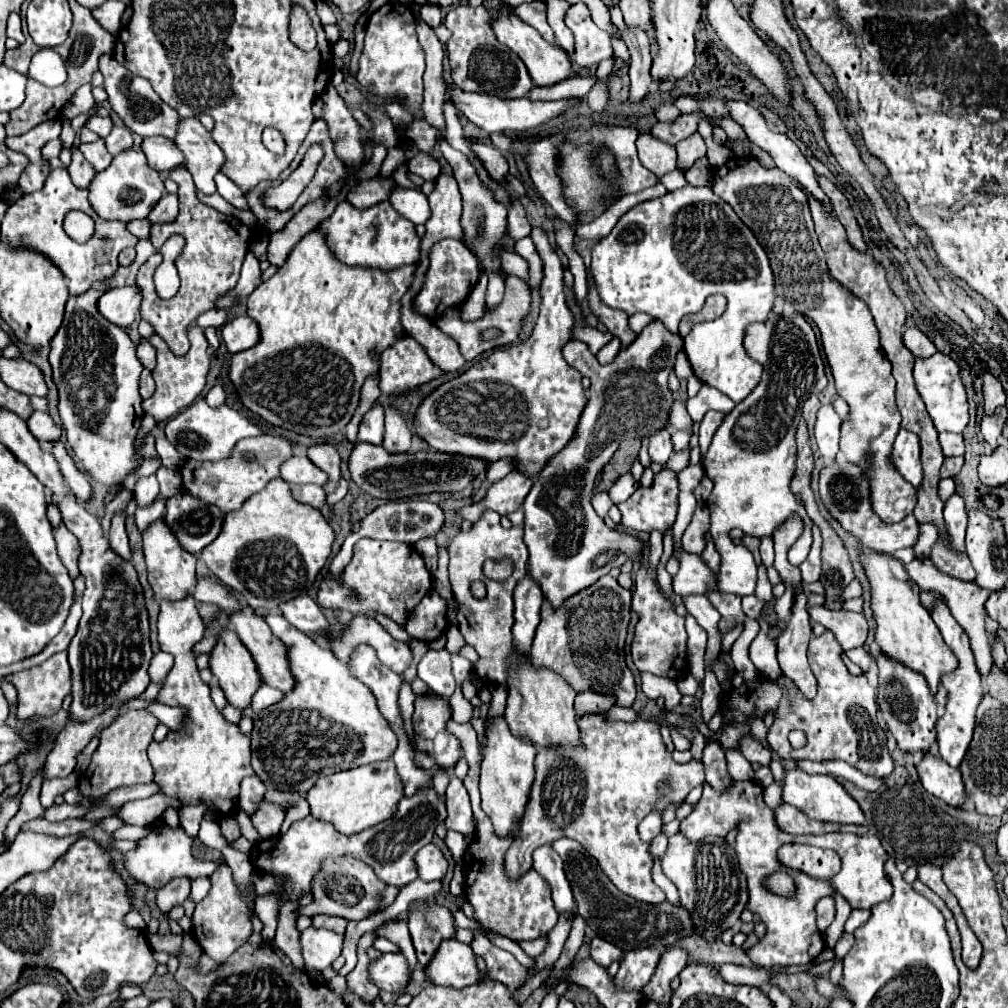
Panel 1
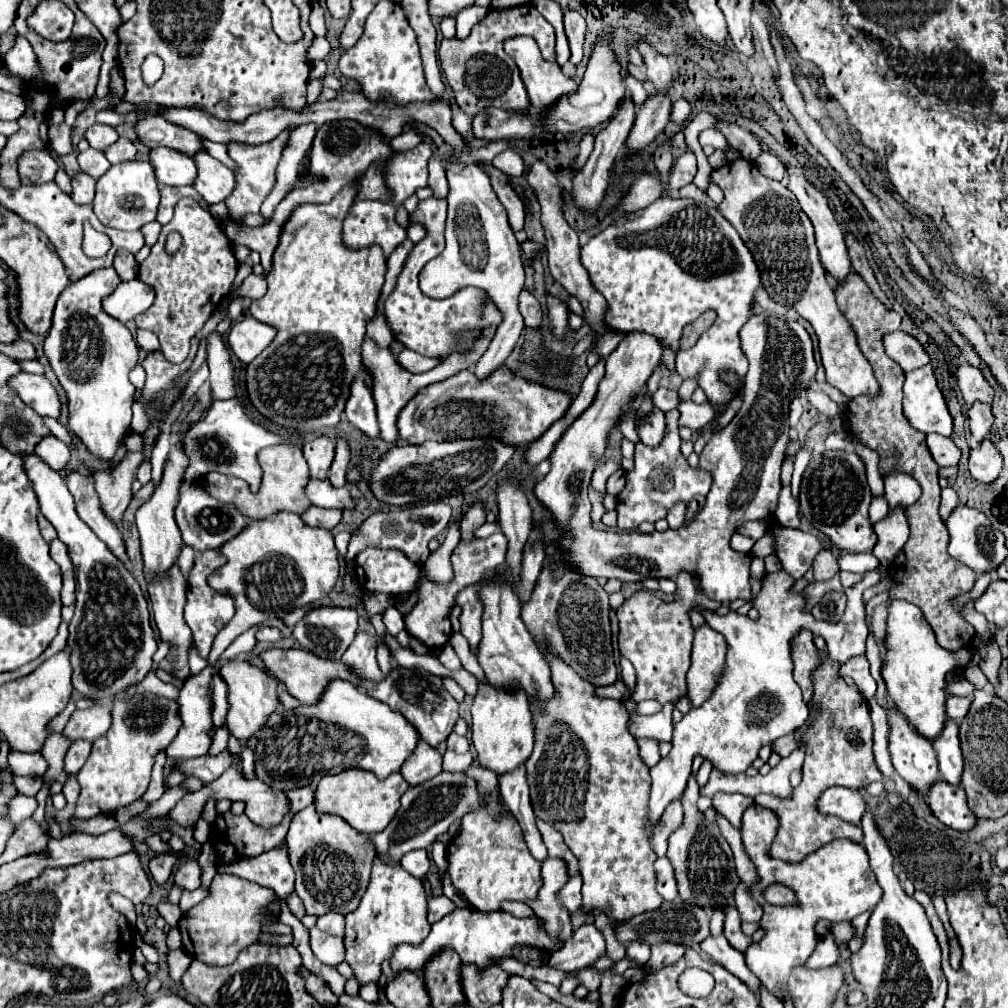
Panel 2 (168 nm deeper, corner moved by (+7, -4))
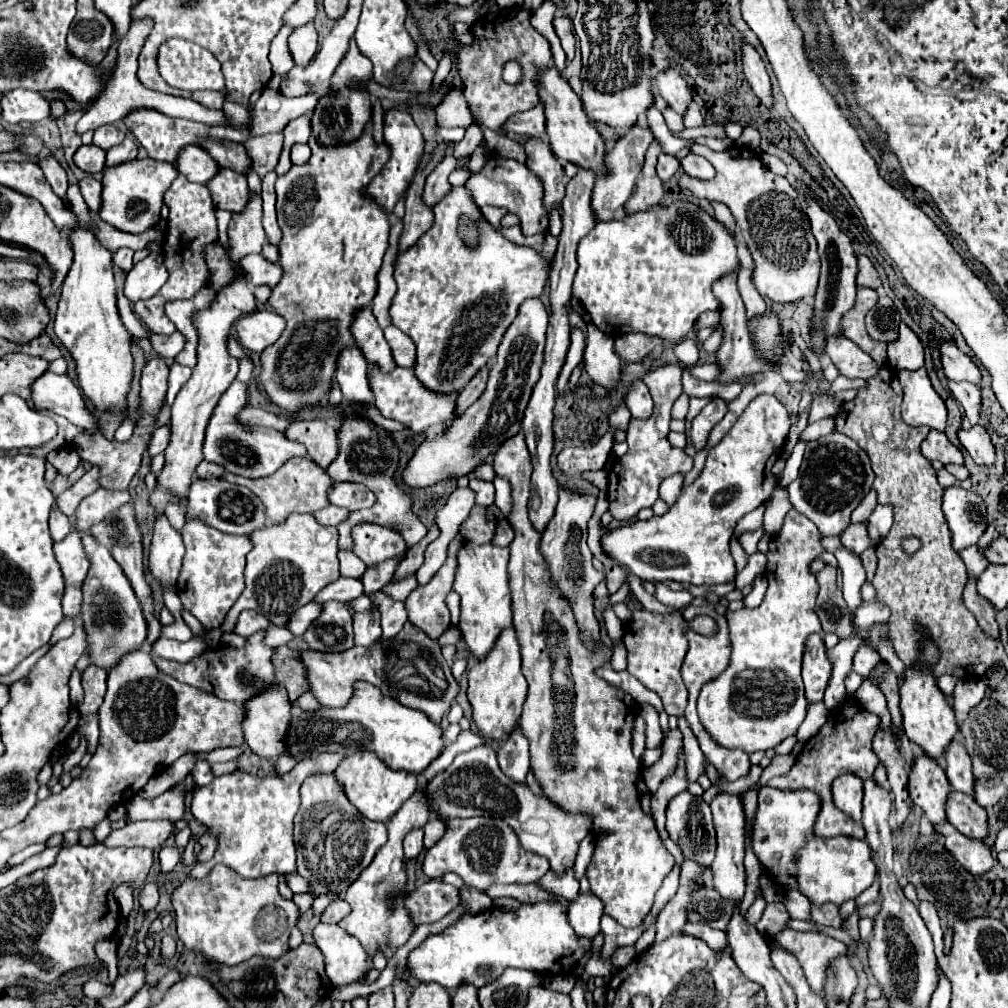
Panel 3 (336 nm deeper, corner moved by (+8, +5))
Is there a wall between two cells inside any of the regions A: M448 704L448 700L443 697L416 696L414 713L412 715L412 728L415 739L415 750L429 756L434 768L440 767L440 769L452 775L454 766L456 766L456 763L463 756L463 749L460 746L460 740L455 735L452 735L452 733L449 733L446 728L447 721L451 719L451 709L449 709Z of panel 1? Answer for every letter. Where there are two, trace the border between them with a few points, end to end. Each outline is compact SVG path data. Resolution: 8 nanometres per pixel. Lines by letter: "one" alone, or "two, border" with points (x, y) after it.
A: one

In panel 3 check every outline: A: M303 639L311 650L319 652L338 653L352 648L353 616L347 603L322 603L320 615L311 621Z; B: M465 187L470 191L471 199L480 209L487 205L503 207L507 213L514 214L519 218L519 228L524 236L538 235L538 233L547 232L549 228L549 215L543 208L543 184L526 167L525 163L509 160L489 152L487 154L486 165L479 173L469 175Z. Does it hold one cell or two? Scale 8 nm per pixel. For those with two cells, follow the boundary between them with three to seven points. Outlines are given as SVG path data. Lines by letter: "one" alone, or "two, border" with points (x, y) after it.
A: one
B: one

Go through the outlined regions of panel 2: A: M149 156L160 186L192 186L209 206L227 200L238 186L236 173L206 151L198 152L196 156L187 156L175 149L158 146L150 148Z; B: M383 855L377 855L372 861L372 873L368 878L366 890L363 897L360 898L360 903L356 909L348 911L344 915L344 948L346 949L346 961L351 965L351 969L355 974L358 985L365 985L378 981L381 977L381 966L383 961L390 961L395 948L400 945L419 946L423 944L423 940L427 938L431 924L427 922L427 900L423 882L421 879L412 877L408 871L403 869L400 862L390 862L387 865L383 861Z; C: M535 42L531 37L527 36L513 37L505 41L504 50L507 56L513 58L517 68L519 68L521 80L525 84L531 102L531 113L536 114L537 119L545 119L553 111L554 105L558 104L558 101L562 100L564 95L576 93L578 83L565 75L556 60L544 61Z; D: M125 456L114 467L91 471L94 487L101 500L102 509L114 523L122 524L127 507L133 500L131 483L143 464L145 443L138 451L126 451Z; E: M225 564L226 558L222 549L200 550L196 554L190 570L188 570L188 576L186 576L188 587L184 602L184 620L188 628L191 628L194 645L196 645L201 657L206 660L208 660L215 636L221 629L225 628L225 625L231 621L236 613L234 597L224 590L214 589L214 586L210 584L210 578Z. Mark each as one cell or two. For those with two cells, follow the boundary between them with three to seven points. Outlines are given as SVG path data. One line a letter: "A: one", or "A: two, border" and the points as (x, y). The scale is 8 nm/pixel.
A: two, border (192, 156), (197, 169), (194, 183), (191, 185)
B: one
C: one
D: one
E: one

